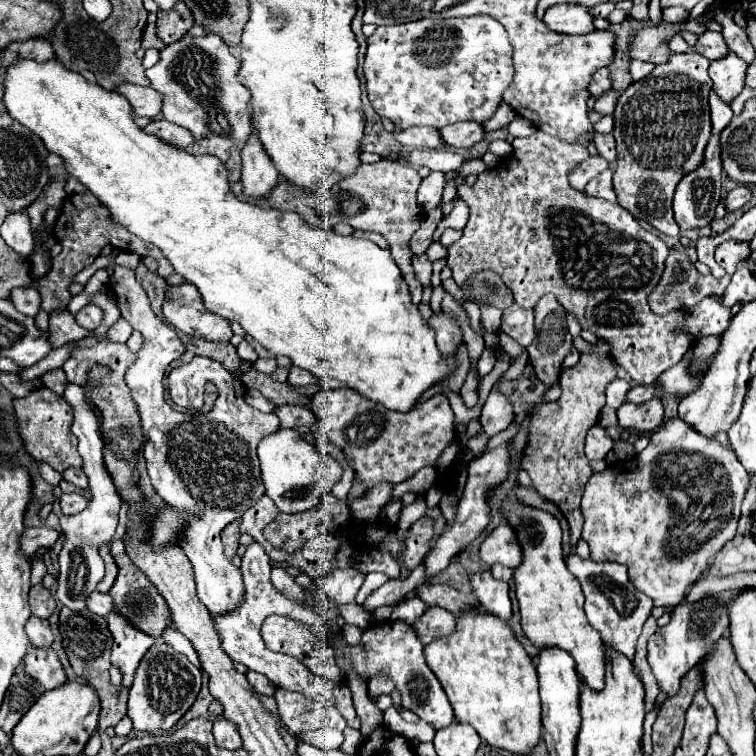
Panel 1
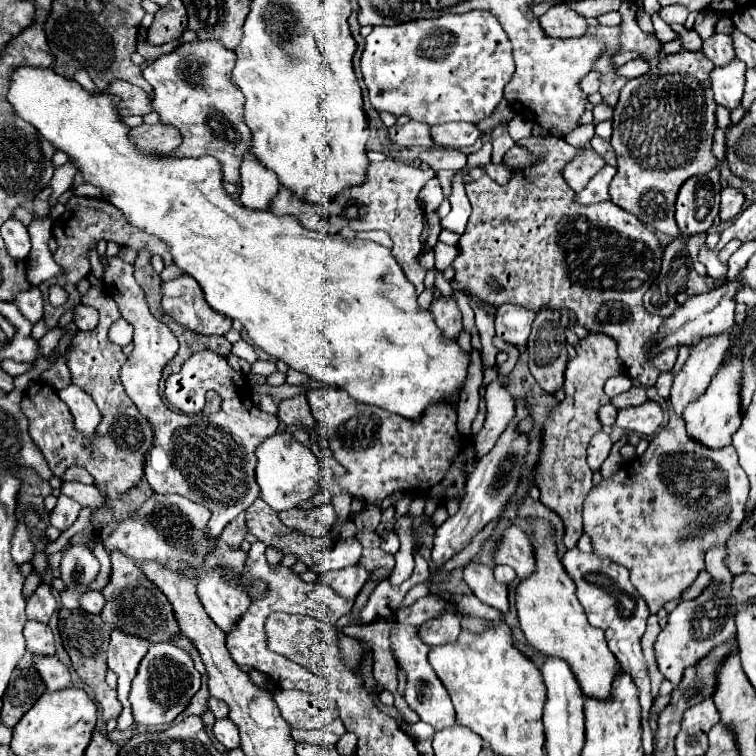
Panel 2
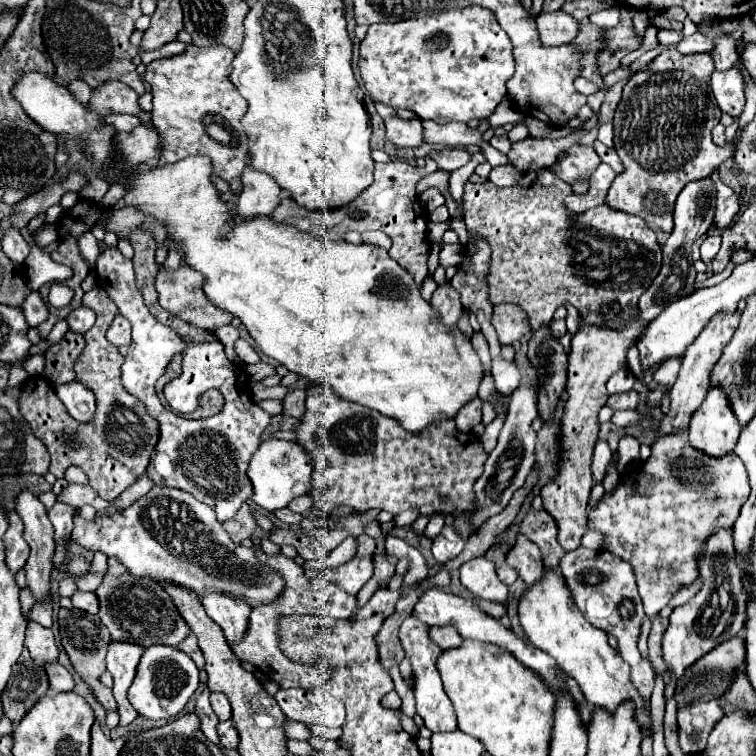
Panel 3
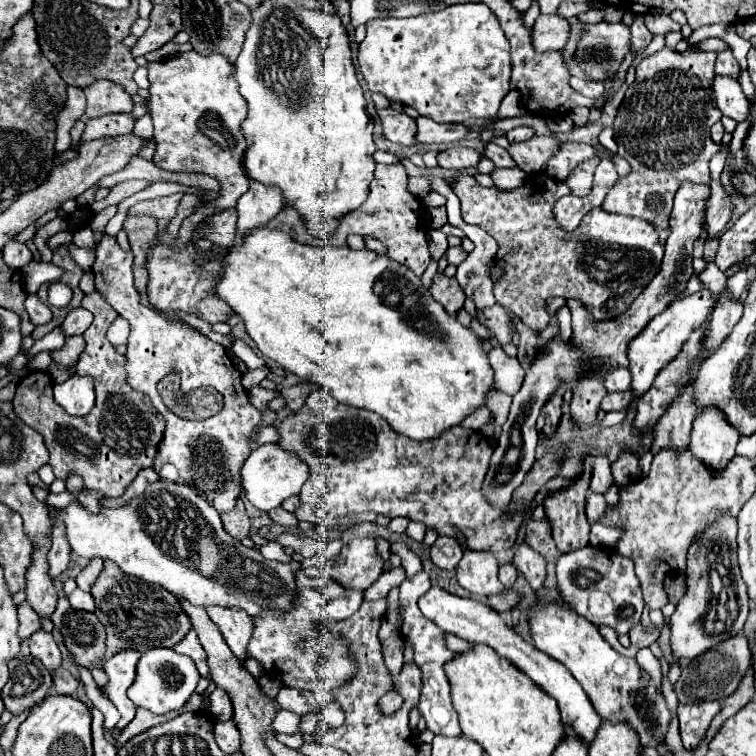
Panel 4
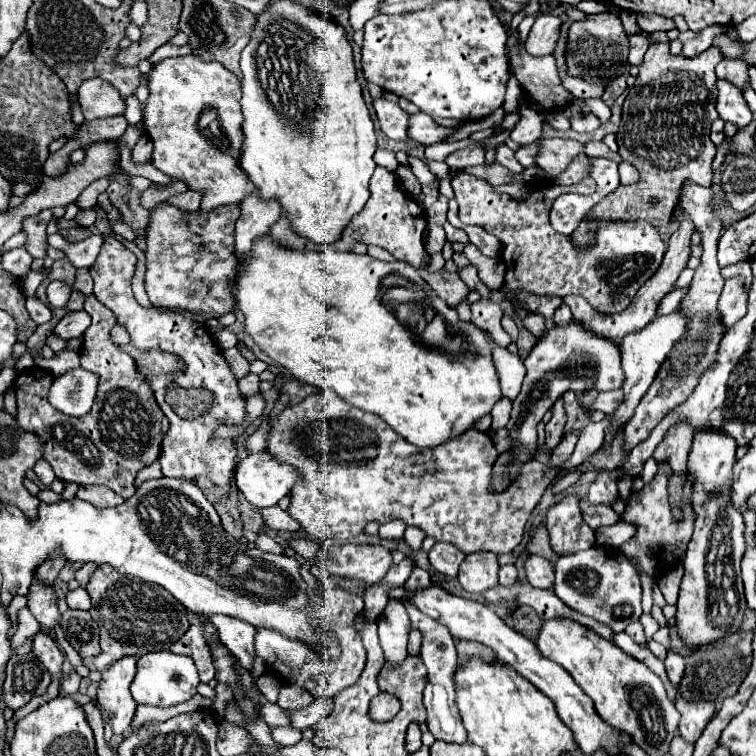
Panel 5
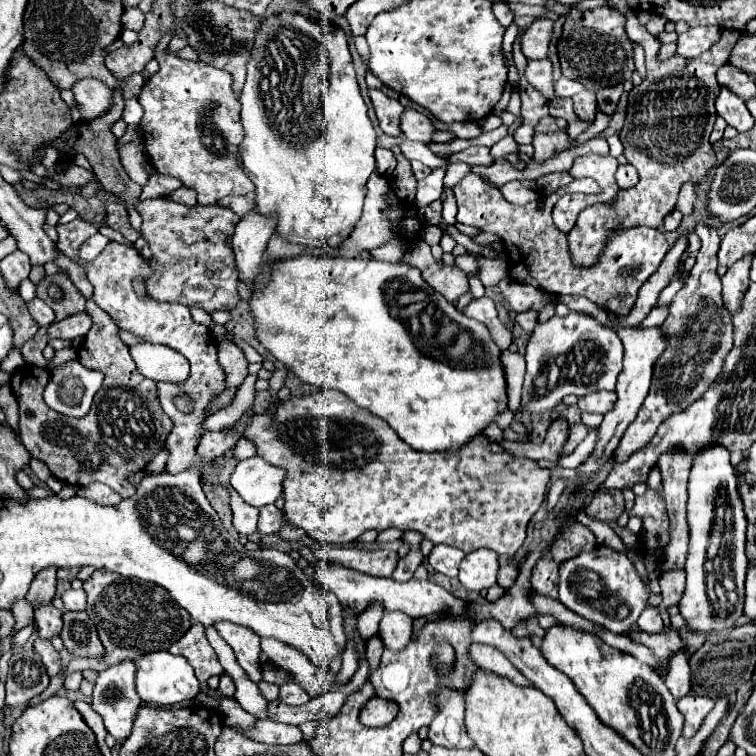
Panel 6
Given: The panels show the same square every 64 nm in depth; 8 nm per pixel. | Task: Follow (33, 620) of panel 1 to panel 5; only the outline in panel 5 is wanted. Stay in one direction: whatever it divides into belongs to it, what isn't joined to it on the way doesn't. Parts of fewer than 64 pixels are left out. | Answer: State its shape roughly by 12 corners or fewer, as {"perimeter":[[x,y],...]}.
{"perimeter":[[38,632],[32,652],[52,676],[62,672],[64,654],[50,634]]}

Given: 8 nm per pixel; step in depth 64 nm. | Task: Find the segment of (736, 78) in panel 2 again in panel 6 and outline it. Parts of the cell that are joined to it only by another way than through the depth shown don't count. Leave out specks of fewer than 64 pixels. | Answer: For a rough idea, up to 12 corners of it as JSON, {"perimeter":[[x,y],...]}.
{"perimeter":[[728,88],[716,98],[716,112],[738,132],[754,126],[746,104]]}

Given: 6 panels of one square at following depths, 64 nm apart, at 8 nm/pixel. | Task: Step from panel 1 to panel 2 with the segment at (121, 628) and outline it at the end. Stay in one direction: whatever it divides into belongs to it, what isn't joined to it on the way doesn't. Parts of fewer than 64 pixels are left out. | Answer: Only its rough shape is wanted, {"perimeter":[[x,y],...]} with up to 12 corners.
{"perimeter":[[112,628],[108,668],[124,706],[118,730],[132,726],[128,692],[150,642]]}

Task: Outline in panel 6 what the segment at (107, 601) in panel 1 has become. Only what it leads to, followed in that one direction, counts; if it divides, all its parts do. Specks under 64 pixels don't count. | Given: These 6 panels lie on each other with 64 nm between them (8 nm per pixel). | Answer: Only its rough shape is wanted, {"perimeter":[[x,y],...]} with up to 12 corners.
{"perimeter":[[68,590],[64,610],[86,610],[86,592]]}

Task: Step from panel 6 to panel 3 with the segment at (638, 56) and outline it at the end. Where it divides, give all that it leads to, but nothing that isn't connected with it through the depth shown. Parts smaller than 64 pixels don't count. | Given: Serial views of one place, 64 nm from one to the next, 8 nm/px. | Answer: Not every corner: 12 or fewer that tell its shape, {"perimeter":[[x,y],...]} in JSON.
{"perimeter":[[637,10],[632,18],[634,31],[642,39],[648,26],[646,10]]}

